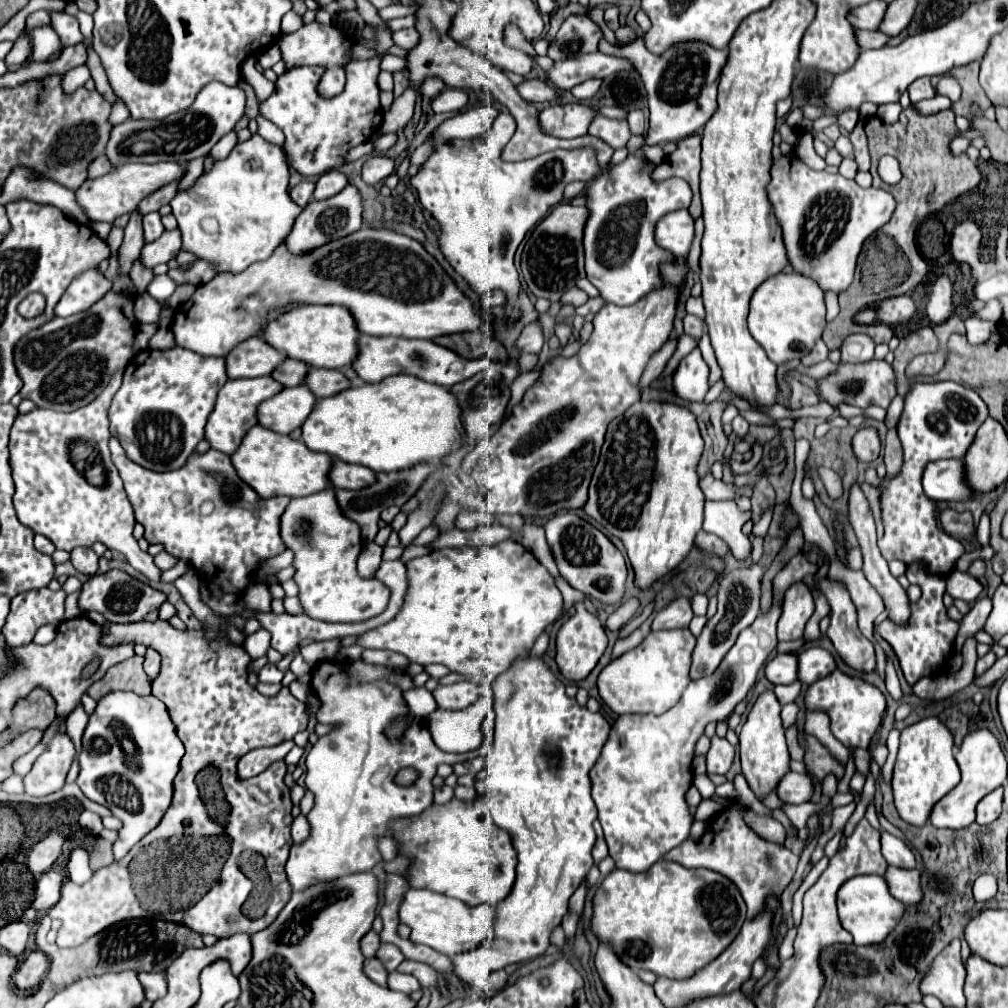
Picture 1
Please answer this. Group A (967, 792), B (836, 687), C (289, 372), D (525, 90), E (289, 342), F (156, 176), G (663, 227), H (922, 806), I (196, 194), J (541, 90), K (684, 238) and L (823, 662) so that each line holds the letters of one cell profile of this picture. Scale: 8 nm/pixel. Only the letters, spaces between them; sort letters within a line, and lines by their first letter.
A
B
C
D J
E
F
G K
H
I
L

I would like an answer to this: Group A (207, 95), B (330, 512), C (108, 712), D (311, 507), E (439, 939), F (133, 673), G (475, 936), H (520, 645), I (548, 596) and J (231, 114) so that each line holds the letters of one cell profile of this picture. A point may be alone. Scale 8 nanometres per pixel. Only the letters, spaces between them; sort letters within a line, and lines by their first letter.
A J
B D
C
E G
F
H I

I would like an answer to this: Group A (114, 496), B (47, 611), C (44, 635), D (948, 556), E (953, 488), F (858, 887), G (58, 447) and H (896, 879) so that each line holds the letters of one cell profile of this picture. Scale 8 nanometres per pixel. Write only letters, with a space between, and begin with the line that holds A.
A G
B
C
D
E
F
H

